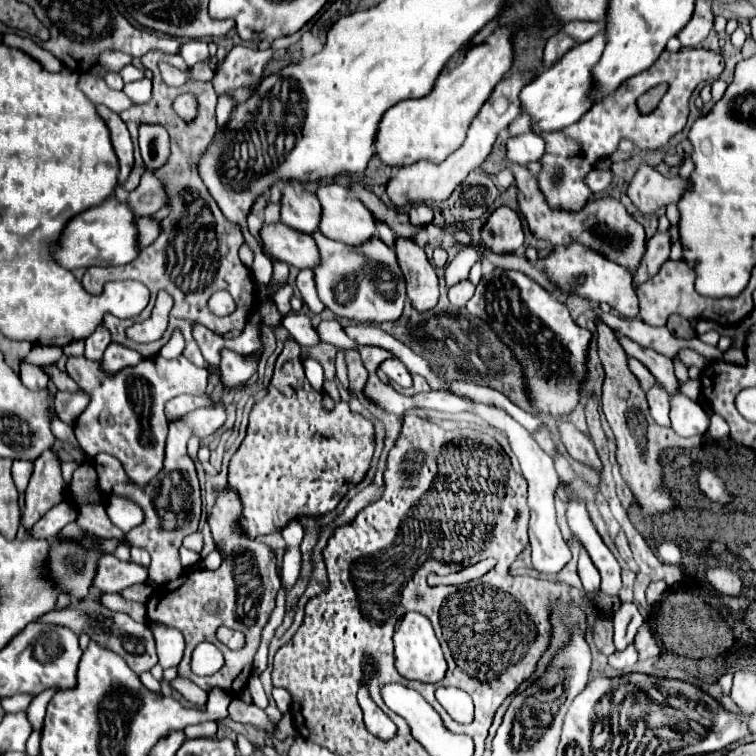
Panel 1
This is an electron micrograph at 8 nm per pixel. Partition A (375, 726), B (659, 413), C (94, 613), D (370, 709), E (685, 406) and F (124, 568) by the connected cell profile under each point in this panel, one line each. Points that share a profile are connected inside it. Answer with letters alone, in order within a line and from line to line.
A D
B
C
E
F

